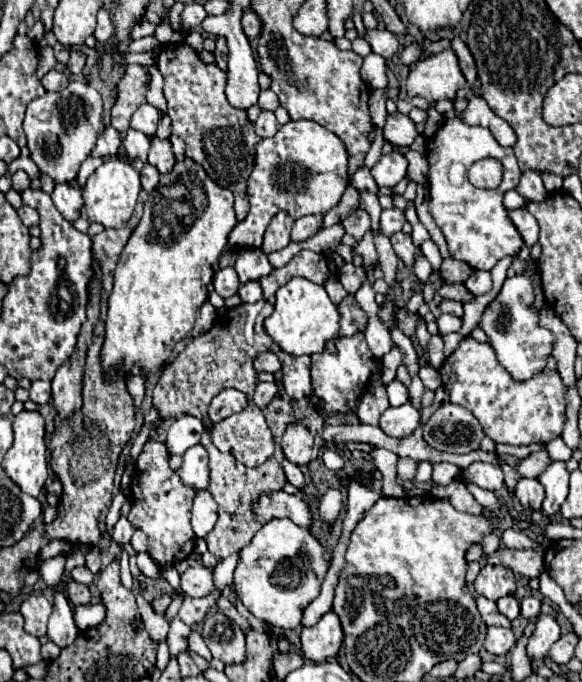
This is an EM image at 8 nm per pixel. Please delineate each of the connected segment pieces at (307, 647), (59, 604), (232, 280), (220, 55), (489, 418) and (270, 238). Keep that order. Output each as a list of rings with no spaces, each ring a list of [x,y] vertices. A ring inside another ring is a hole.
[[[329,611],[313,627],[305,627],[301,633],[303,655],[313,663],[323,663],[329,657],[335,657],[343,645],[343,629],[339,617]]]
[[[55,593],[53,605],[55,607],[53,607],[53,615],[49,617],[47,637],[49,637],[49,641],[53,641],[61,649],[65,649],[65,647],[69,647],[75,641],[79,629],[73,623],[73,607],[65,599],[65,595]]]
[[[225,267],[225,269],[221,269],[217,275],[215,275],[215,291],[223,297],[223,299],[227,299],[227,297],[231,297],[231,295],[235,295],[237,293],[237,289],[239,289],[239,281],[237,281],[237,273],[235,273],[235,269],[233,267]]]
[[[217,37],[217,47],[215,47],[213,55],[215,55],[217,67],[219,67],[221,71],[225,71],[225,65],[227,65],[227,43],[225,43],[223,37]]]
[[[465,337],[459,347],[439,367],[443,387],[449,401],[469,409],[483,433],[495,443],[529,445],[547,443],[561,435],[565,421],[563,383],[557,371],[541,371],[535,379],[515,383],[509,373],[497,363],[493,349],[487,343],[479,343],[473,337]]]
[[[277,213],[277,217],[273,217],[273,221],[269,223],[265,237],[263,237],[263,251],[279,251],[283,247],[289,245],[289,233],[293,227],[293,217],[289,217],[289,213]]]

